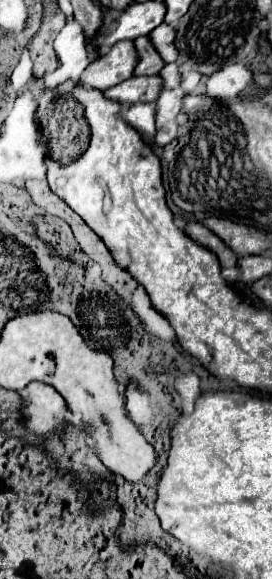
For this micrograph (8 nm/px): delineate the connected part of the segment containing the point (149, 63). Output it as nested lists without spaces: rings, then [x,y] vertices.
[[[149,37],[135,39],[135,47],[139,51],[139,65],[135,69],[135,75],[157,75],[163,69],[165,61],[157,53],[157,49],[153,49]]]

